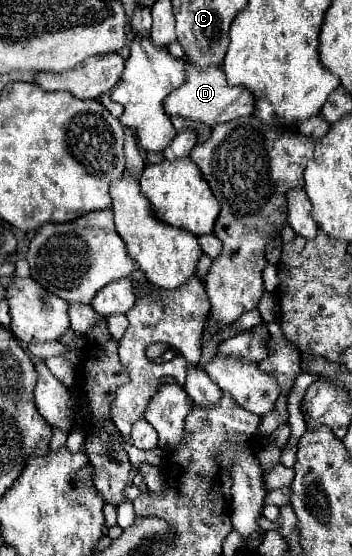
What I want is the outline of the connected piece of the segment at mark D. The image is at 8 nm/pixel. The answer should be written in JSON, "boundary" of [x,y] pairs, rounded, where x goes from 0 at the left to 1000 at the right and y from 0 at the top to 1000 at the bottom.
{"boundary":[[[528,106],[528,149],[517,156],[506,156],[506,164],[489,164],[489,171],[466,182],[466,192],[472,192],[477,207],[517,207],[528,214],[602,228],[619,221],[659,218],[670,210],[716,207],[727,196],[727,182],[722,182],[722,171],[710,160],[653,156],[642,149],[642,138],[636,138],[636,128],[625,117],[574,124]]]}

